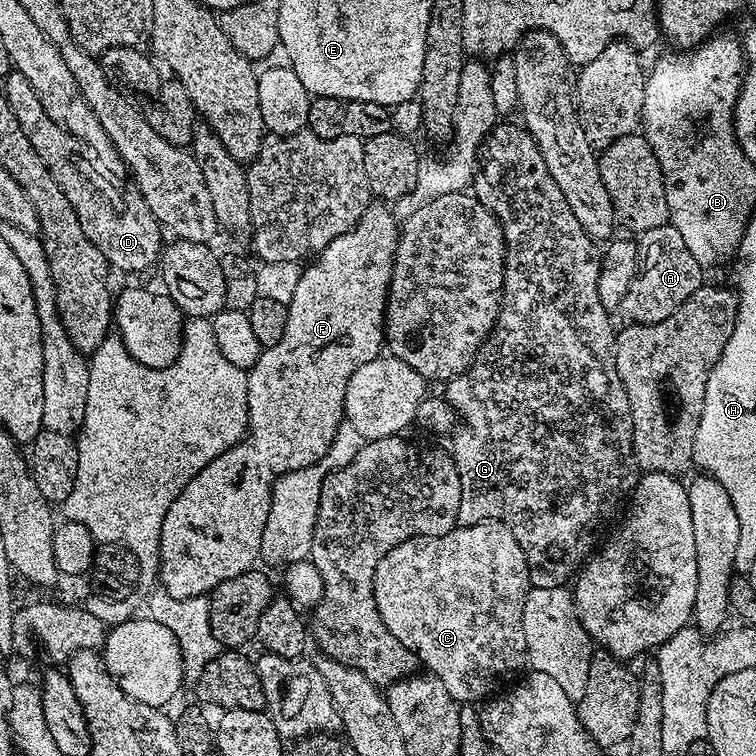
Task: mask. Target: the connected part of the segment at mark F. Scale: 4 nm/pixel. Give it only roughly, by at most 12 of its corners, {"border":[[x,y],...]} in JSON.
{"border":[[384,202],[303,269],[248,431],[170,502],[158,584],[251,572],[277,476],[319,462],[385,347]]}

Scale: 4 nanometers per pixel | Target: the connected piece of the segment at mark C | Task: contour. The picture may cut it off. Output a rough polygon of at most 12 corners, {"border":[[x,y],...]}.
{"border":[[499,520],[374,570],[386,630],[457,702],[525,667],[526,554]]}

